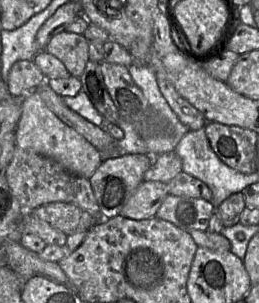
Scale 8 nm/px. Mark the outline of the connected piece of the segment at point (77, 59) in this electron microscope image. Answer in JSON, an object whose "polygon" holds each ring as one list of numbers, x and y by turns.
{"polygon":[[63,31,49,41,45,51,59,59,70,75,79,78,89,61,88,46,83,34]]}

